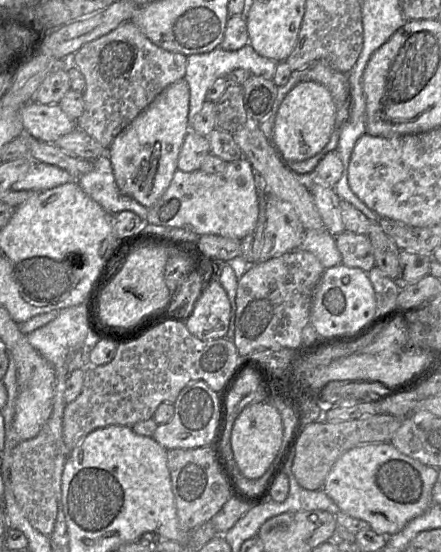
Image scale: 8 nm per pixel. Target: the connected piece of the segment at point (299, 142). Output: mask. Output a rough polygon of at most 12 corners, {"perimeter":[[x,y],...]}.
{"perimeter":[[296,84],[279,106],[273,149],[286,162],[329,142],[335,104],[322,84]]}

